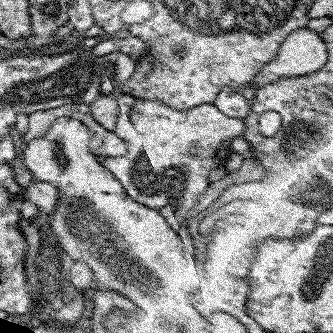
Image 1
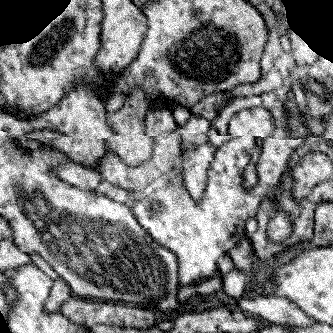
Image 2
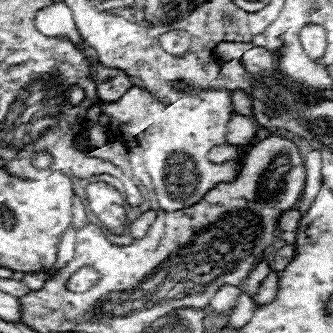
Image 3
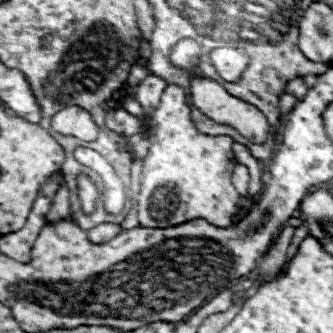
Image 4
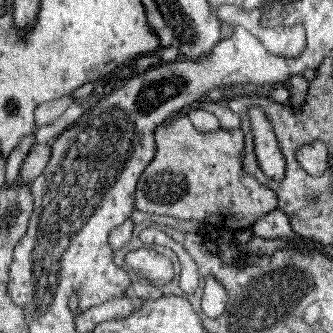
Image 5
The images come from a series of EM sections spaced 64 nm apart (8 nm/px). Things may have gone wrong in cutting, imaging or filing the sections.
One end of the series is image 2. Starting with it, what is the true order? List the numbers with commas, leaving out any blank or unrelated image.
2, 4, 5, 3, 1

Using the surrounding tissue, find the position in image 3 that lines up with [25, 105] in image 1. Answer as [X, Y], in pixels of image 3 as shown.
[318, 137]

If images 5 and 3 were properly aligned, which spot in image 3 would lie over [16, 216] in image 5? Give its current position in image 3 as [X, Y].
[168, 331]

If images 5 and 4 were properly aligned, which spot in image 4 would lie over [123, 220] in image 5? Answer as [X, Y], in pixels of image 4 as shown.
[124, 232]

